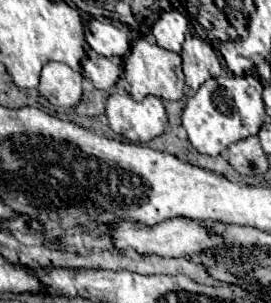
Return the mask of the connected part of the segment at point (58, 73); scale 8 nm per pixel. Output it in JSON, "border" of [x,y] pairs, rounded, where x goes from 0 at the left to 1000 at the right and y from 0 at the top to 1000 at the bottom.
{"border":[[[173,208],[151,234],[144,307],[196,347],[269,353],[299,333],[306,248],[240,208]]]}

